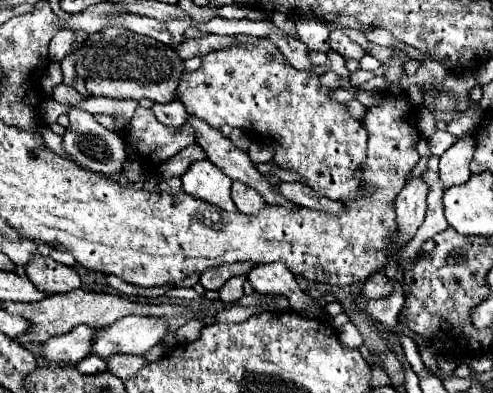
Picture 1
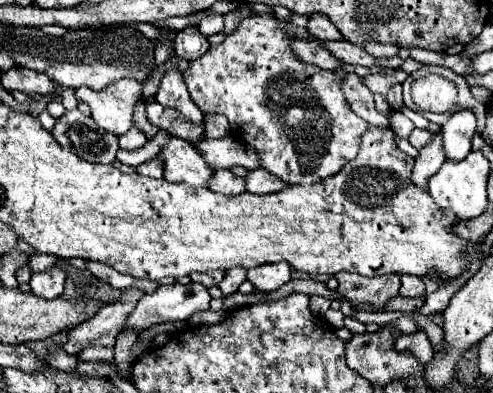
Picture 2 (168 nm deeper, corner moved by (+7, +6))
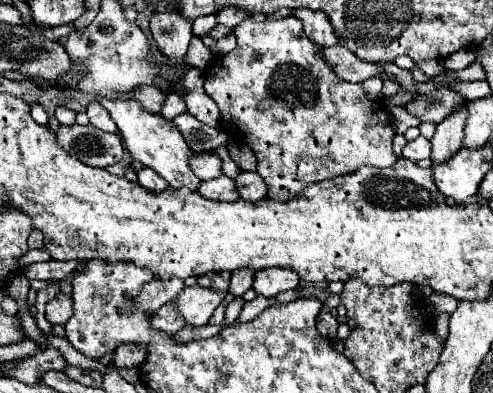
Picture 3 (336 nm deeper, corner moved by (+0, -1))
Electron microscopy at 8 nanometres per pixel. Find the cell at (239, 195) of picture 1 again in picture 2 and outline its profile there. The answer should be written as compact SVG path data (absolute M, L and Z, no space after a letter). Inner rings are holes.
M215 170L213 178L209 182L209 190L225 194L225 196L239 196L239 194L247 192L245 180L235 176L231 170Z

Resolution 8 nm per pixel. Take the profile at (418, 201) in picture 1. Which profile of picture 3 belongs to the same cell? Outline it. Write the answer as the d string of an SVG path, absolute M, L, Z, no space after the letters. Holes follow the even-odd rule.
M458 107L452 111L436 129L432 137L432 163L444 163L450 159L460 147L464 139L464 119L468 117L466 107Z

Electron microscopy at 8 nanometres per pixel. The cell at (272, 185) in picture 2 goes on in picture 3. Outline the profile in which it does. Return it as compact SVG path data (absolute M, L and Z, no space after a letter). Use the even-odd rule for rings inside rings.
M240 171L236 177L236 187L240 191L240 197L246 201L260 201L266 197L266 183L258 173Z

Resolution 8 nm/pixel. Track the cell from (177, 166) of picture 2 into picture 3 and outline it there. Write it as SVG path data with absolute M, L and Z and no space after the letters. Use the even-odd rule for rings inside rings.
M100 99L100 105L110 113L112 121L116 123L118 131L122 133L124 145L126 145L126 149L128 149L132 159L140 161L144 167L154 169L160 177L164 177L168 181L168 185L172 189L180 189L180 187L188 187L192 191L198 189L200 179L190 169L190 157L194 155L194 151L188 147L188 143L184 141L182 133L178 131L178 127L174 127L172 121L164 119L158 113L146 111L136 101Z

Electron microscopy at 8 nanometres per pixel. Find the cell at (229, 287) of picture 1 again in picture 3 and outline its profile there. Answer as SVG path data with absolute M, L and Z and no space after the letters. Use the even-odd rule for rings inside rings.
M246 269L234 271L232 279L230 279L230 289L228 291L232 295L236 295L236 297L242 297L252 287L252 281L254 281L254 273L252 271L246 271Z

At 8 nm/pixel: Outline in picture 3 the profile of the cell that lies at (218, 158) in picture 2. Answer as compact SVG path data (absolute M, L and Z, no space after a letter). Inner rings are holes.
M196 153L192 157L192 163L190 163L194 175L200 179L200 181L208 181L208 179L216 179L220 173L222 173L222 161L218 155L214 153Z

